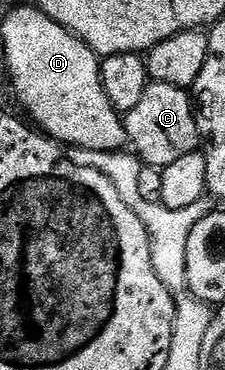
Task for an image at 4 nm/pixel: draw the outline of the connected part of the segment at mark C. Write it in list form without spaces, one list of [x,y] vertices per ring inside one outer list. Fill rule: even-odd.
[[[149,83],[138,106],[123,117],[124,135],[131,151],[149,168],[163,170],[198,148],[198,112],[185,89],[169,84]]]

